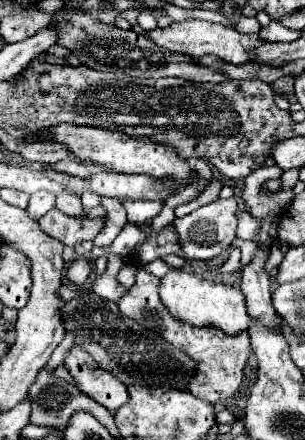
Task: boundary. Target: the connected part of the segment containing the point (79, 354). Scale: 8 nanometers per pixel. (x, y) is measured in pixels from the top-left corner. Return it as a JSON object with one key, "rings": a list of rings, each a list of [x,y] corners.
{"rings":[[[77,344],[67,350],[63,366],[73,376],[75,386],[95,402],[103,404],[109,412],[115,412],[117,408],[121,408],[121,404],[125,404],[125,400],[129,400],[127,388],[117,382],[117,378],[109,376],[109,372],[97,368],[97,362],[89,356],[89,352],[79,348]]]}

